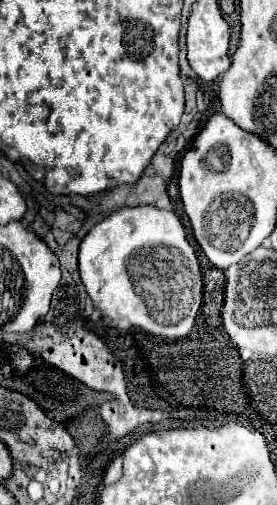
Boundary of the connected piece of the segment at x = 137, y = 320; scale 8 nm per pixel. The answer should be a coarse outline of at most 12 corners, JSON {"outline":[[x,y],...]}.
{"outline":[[121,208],[79,248],[104,317],[165,338],[203,302],[171,210]]}

